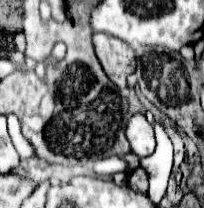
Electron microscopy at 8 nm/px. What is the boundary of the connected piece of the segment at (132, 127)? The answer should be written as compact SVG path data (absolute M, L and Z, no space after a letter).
M141 113L133 115L127 121L125 135L127 135L127 141L131 143L131 151L139 159L153 155L153 151L155 151L155 135L153 135L153 127L145 119L145 115L141 115Z

